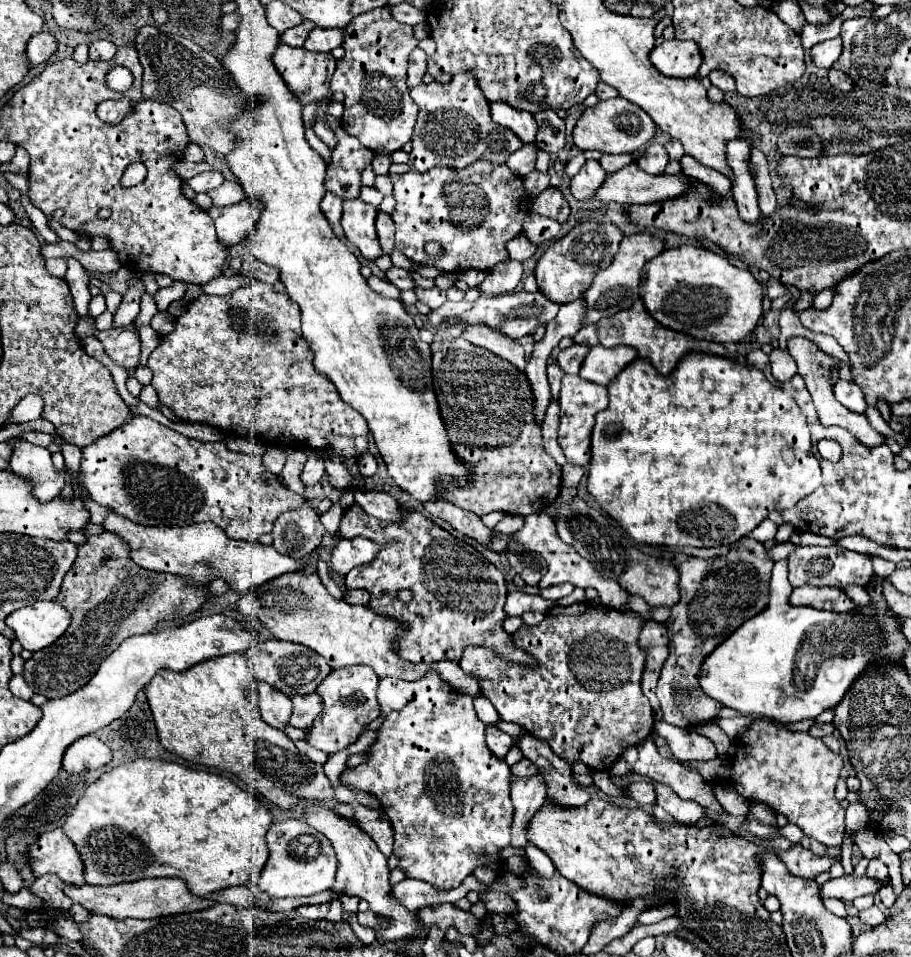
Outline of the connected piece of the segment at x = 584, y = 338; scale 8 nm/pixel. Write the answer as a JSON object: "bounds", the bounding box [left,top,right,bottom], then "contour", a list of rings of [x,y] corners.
{"bounds":[575,325,599,346],"contour":[[[587,325],[583,327],[575,337],[576,340],[582,341],[583,343],[588,344],[589,346],[596,346],[599,344],[597,337],[596,325]]]}

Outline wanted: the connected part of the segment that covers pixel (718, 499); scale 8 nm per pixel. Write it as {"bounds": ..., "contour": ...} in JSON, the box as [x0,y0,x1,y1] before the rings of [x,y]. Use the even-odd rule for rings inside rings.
{"bounds":[589,351,837,547],"contour":[[[691,351],[687,353],[673,373],[661,375],[649,361],[635,359],[629,363],[617,377],[607,385],[609,391],[609,405],[605,411],[599,411],[595,415],[595,427],[591,435],[591,463],[589,463],[589,493],[595,497],[595,501],[615,519],[619,525],[637,541],[645,545],[693,545],[693,547],[719,547],[719,545],[731,545],[739,541],[741,537],[749,535],[771,511],[775,509],[789,509],[805,495],[813,493],[819,485],[837,481],[837,463],[825,459],[818,459],[816,443],[811,433],[805,415],[801,413],[799,405],[793,401],[789,393],[785,393],[781,387],[767,381],[767,377],[747,363],[739,363],[729,357]]]}

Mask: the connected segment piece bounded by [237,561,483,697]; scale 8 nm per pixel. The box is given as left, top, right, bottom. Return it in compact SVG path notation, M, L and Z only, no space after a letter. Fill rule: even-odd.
M309 561L301 573L289 573L269 581L261 589L253 589L241 597L237 607L245 617L257 617L277 639L307 645L317 651L331 669L343 669L349 665L369 665L379 677L399 677L403 681L417 681L429 671L437 671L439 677L449 683L457 693L481 697L481 685L477 679L467 677L455 662L440 661L431 664L411 663L397 655L393 643L397 633L405 629L401 621L375 613L367 605L349 605L343 597L335 599L319 579L317 561Z

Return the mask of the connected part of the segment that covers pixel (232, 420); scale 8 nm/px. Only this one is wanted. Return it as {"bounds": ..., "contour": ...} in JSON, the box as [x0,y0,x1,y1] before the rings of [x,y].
{"bounds":[147,279,369,479],"contour":[[[253,279],[251,287],[237,289],[225,297],[205,293],[187,305],[187,309],[175,319],[175,329],[171,333],[163,335],[161,343],[149,355],[147,367],[153,371],[151,385],[155,387],[159,401],[163,405],[167,405],[175,413],[175,417],[185,423],[211,425],[225,433],[249,437],[253,441],[259,441],[259,443],[265,443],[271,447],[279,447],[279,445],[283,445],[283,439],[289,439],[295,449],[313,449],[321,457],[339,457],[345,463],[345,467],[351,471],[353,479],[361,479],[363,475],[359,473],[359,459],[361,459],[361,455],[367,453],[367,443],[369,443],[369,429],[365,425],[365,419],[355,409],[349,409],[349,405],[345,405],[345,401],[341,401],[341,397],[337,395],[337,387],[327,377],[321,377],[313,369],[313,353],[309,353],[309,345],[305,345],[305,339],[301,337],[301,333],[297,333],[297,329],[301,329],[300,310],[297,309],[297,305],[293,305],[293,301],[289,301],[289,297],[285,297],[285,293],[275,293],[271,285],[265,285],[259,279]]]}

